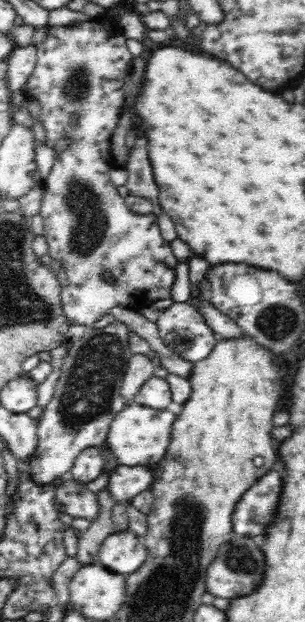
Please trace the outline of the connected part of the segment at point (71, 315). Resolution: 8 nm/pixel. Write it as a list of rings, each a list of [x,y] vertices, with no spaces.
[[[82,22],[74,26],[56,26],[49,27],[48,34],[42,44],[36,46],[37,51],[37,65],[31,77],[28,79],[29,97],[36,98],[40,103],[40,120],[44,130],[46,131],[46,140],[44,144],[46,147],[55,148],[59,139],[69,137],[71,143],[54,157],[54,164],[42,182],[43,201],[41,204],[40,215],[44,223],[44,232],[42,236],[47,240],[49,249],[48,255],[59,262],[61,267],[58,269],[58,280],[62,284],[62,308],[66,318],[70,320],[71,324],[81,324],[91,327],[115,306],[130,306],[134,310],[140,311],[143,307],[153,305],[157,299],[167,299],[170,297],[171,290],[173,290],[176,276],[176,265],[179,263],[177,257],[172,250],[169,241],[163,241],[163,237],[159,232],[159,225],[157,224],[157,217],[153,213],[147,215],[138,215],[131,212],[127,208],[127,203],[123,199],[123,191],[119,191],[119,186],[115,186],[109,180],[109,168],[113,166],[113,158],[111,155],[111,137],[115,132],[117,126],[117,119],[119,113],[123,110],[123,90],[120,85],[123,84],[123,79],[127,75],[127,70],[132,65],[132,54],[126,46],[126,39],[123,35],[117,35],[115,31],[109,31],[104,24],[97,22]]]

